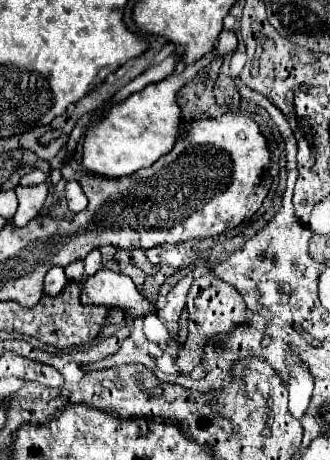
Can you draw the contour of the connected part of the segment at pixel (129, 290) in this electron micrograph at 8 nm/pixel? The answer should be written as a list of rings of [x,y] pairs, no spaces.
[[[101,269],[93,277],[87,277],[83,281],[81,291],[81,303],[85,305],[107,305],[111,309],[121,307],[133,317],[145,317],[149,313],[155,313],[155,303],[147,301],[133,285],[133,281],[123,275],[115,273],[111,269]]]

